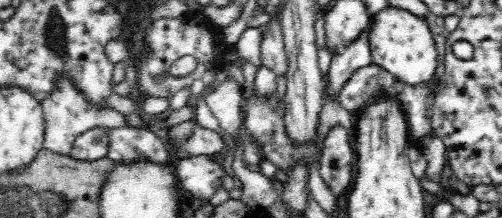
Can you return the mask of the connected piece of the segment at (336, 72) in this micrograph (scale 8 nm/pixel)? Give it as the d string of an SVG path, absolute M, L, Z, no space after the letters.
M367 29L364 30L356 41L353 41L345 50L334 54L330 67L323 75L324 96L339 99L342 86L350 79L350 76L362 66L372 64L370 46L366 41Z

